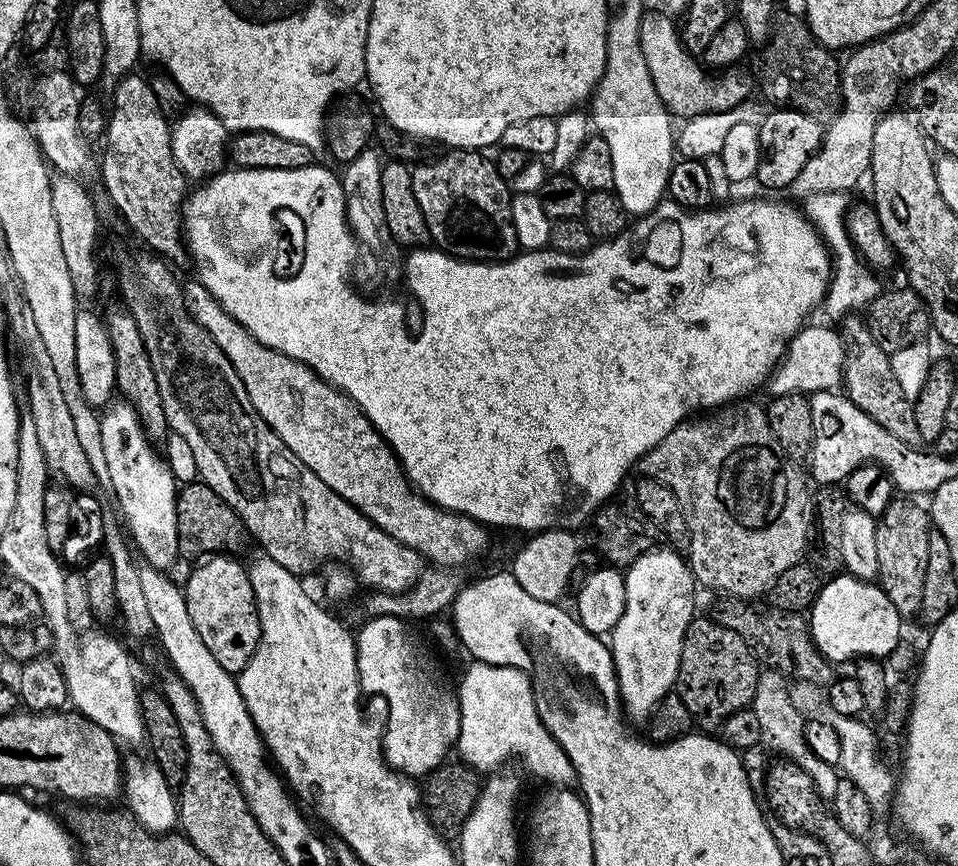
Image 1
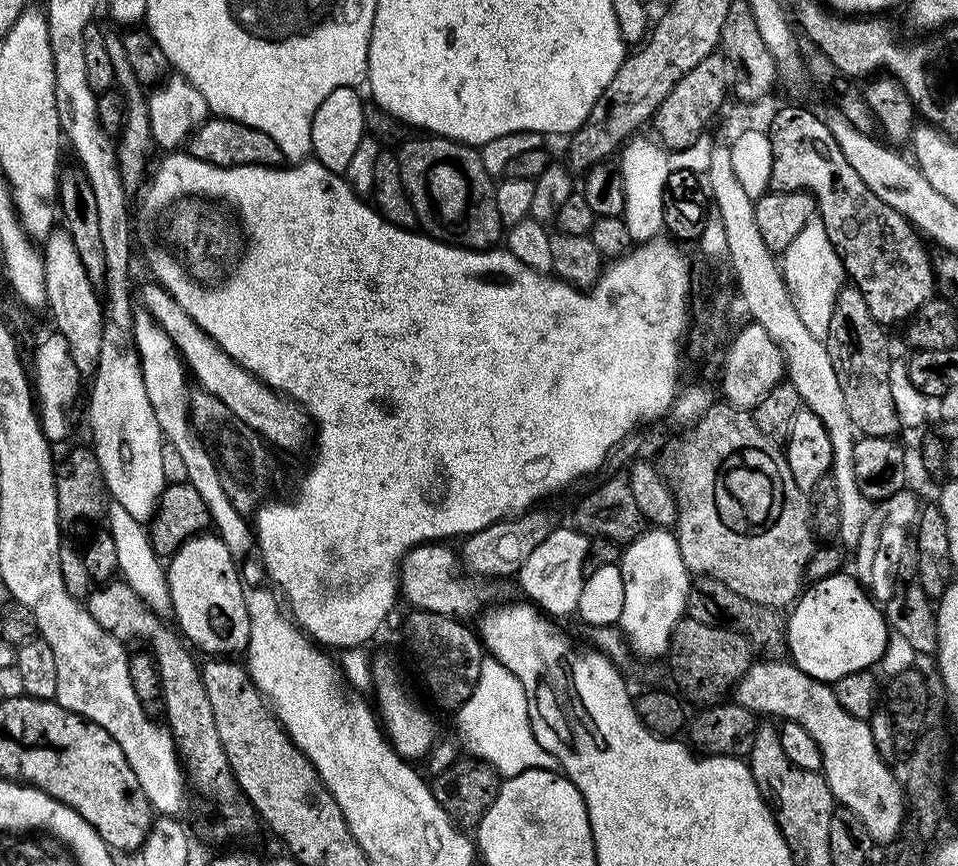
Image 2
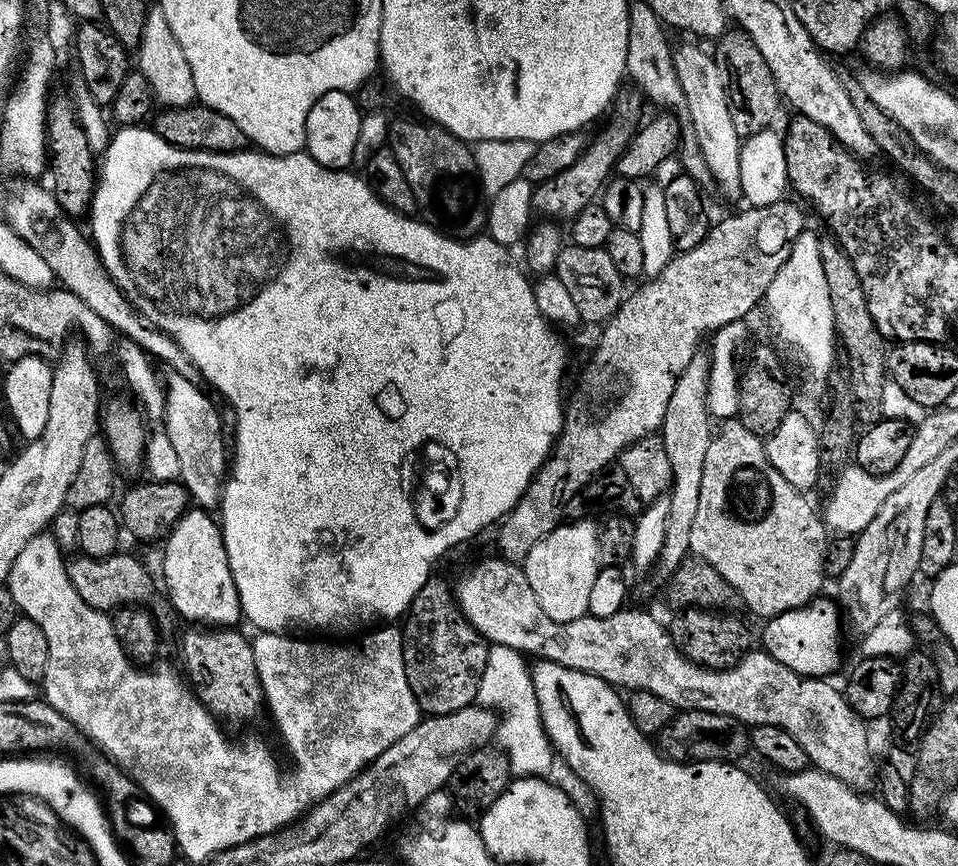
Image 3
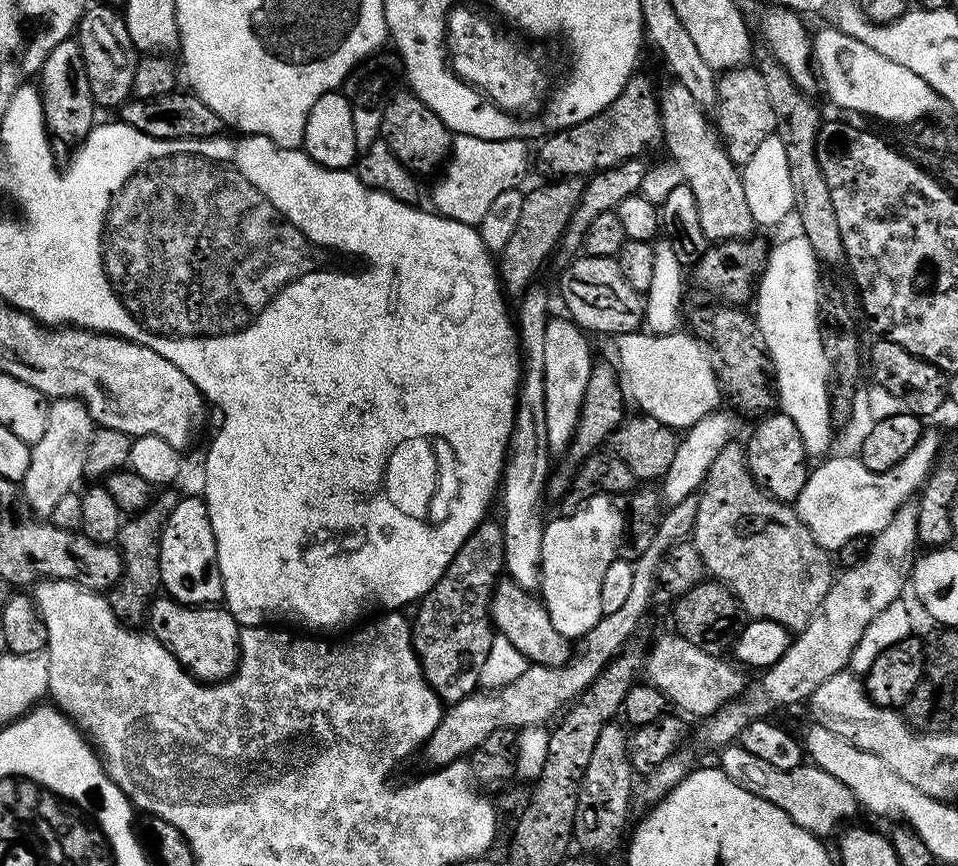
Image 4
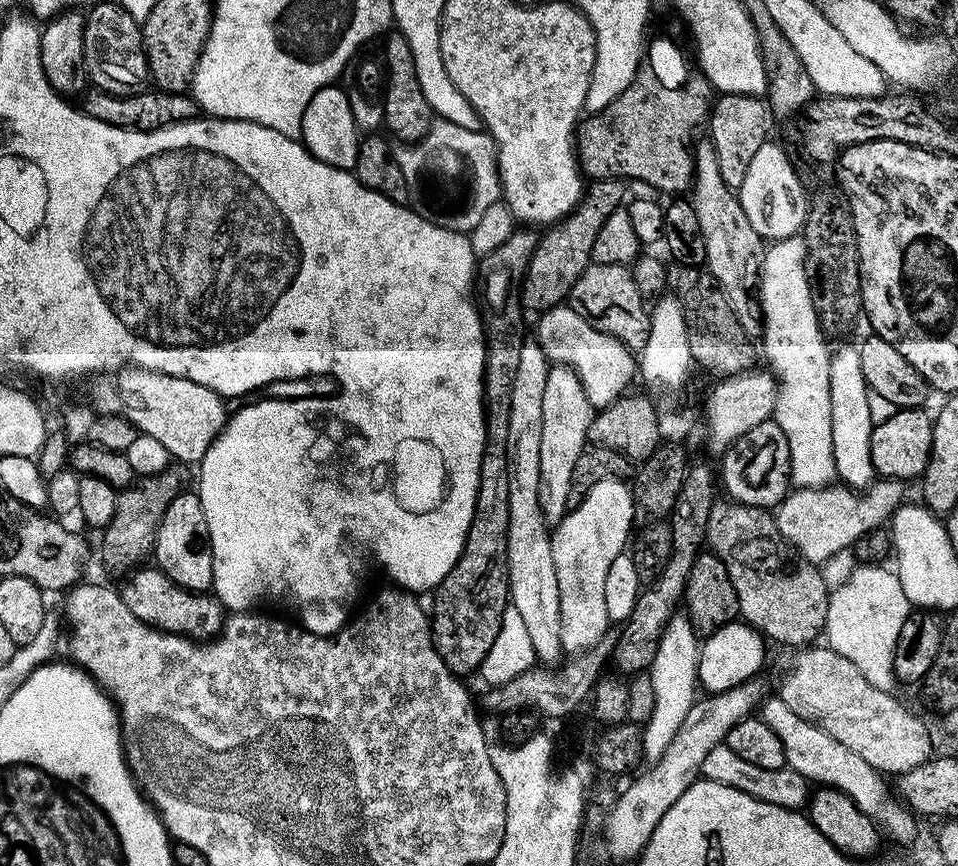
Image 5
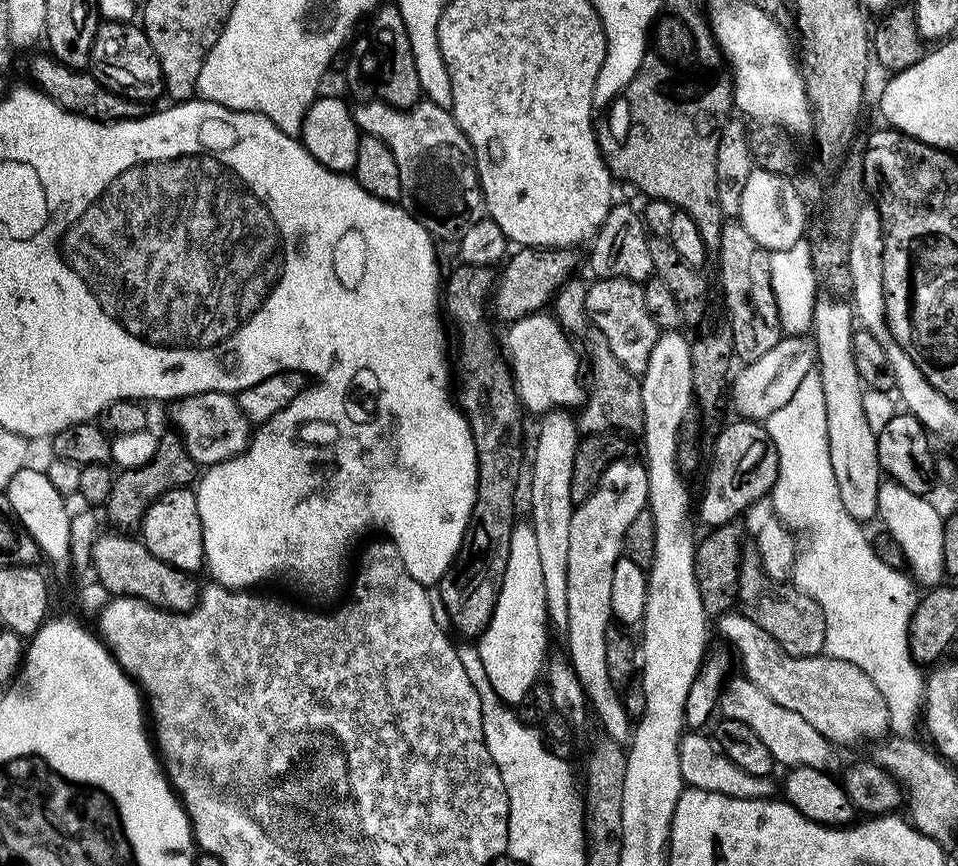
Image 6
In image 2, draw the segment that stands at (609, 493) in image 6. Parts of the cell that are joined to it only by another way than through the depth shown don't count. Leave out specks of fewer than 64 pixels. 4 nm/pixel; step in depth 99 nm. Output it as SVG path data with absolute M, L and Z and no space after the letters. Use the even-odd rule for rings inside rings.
M553 527L550 538L546 538L546 542L542 542L531 552L530 558L526 558L526 562L522 562L518 573L518 581L520 580L520 588L525 592L527 599L531 601L535 607L549 617L573 615L578 606L578 598L582 598L582 586L584 585L584 577L586 575L586 561L589 553L589 537L582 532L577 532L575 527L568 528Z

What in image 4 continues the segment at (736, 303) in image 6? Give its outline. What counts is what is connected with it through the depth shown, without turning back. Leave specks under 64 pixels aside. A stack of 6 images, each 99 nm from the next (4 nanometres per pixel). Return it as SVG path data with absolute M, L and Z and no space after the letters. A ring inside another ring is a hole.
M668 82L664 89L661 87L658 99L664 134L662 144L665 149L668 147L680 171L679 179L688 184L690 190L694 190L694 198L698 198L698 219L702 222L702 234L706 234L709 242L751 237L754 221L746 202L744 177L741 169L729 158L709 115L707 118L704 114L705 107L696 101L690 90L686 90L686 86L675 82Z

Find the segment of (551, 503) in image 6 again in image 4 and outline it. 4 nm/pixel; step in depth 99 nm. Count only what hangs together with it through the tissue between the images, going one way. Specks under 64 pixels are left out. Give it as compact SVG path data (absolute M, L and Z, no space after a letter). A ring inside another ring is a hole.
M553 315L546 326L546 347L542 354L544 363L544 389L546 390L546 442L549 453L567 453L576 427L580 422L580 411L586 398L586 386L594 367L589 337L571 318Z

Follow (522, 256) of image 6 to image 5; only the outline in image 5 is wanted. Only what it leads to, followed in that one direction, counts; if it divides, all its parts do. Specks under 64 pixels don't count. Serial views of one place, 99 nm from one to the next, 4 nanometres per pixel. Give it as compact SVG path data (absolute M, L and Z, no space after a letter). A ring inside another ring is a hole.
M594 180L584 189L584 197L578 202L578 206L563 220L557 221L547 229L545 236L541 235L536 243L536 250L530 260L530 266L524 275L524 282L520 285L520 300L524 303L525 309L529 313L543 314L552 308L561 307L567 301L570 290L574 290L574 282L582 278L582 274L588 265L592 263L592 251L594 242L598 239L598 234L602 231L602 225L606 223L606 218L614 214L625 203L623 180Z

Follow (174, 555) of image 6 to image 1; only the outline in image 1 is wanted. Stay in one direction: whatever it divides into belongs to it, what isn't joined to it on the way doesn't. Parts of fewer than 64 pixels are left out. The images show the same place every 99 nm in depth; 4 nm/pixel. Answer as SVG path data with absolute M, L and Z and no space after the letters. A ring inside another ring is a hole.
M212 554L200 563L182 584L190 622L194 622L194 630L198 630L202 642L206 642L222 670L239 674L251 662L260 641L260 619L248 569L228 554Z

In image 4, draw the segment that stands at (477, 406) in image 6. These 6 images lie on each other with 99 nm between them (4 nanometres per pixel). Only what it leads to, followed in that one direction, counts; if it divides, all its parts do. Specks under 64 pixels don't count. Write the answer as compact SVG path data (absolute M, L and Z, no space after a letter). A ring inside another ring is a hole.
M556 178L552 184L544 184L541 188L536 188L533 192L530 190L524 192L524 201L522 202L522 215L518 217L518 226L514 230L514 235L510 242L498 254L498 275L503 291L509 297L519 298L524 295L524 291L537 279L536 271L548 260L548 255L563 241L564 231L570 222L570 214L574 214L574 206L578 206L578 198L582 198L584 190L584 180L580 178ZM491 518L481 520L480 525L462 542L458 554L446 566L446 570L434 582L434 586L426 595L420 597L415 605L416 617L411 617L412 645L416 657L420 660L424 681L434 690L434 694L445 705L457 704L471 692L480 688L482 666L486 662L486 654L490 654L494 625L490 615L492 592L504 572L504 526L496 524Z

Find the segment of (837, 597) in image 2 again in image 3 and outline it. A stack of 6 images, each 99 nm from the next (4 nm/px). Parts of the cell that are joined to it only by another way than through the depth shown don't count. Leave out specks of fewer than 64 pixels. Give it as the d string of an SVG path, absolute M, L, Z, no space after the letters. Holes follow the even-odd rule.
M817 596L806 605L780 613L763 623L763 651L800 676L829 677L840 662L842 612L833 597L824 597Z

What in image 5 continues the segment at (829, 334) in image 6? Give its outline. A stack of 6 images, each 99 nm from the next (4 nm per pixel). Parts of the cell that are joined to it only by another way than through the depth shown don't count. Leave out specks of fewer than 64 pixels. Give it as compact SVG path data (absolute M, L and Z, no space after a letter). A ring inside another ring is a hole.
M840 342L837 348L831 353L832 361L830 362L830 430L832 431L832 453L834 454L834 462L836 463L836 474L837 477L847 487L853 490L863 490L868 487L869 484L873 483L874 473L872 471L872 463L870 462L870 434L872 433L874 425L870 418L870 407L867 402L867 394L869 391L868 383L862 378L862 362L860 361L860 349L855 343L853 344L842 344L846 342Z

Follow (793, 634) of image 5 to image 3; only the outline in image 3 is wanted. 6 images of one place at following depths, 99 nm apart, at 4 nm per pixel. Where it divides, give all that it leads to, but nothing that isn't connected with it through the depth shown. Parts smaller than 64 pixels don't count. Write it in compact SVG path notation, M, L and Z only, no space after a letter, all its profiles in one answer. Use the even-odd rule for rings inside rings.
M733 418L719 425L718 431L713 435L710 446L706 450L706 462L702 462L702 491L698 497L698 515L694 517L694 527L690 530L690 552L693 557L704 559L712 568L716 568L724 580L736 590L741 603L746 604L750 611L767 620L790 609L802 607L821 593L822 580L825 581L826 578L824 558L830 536L827 525L821 518L817 507L815 510L808 500L809 497L797 491L794 486L790 486L786 478L782 478L782 474L778 474L778 470L770 466L770 458L764 446L765 441L755 436L750 430L746 430L746 426L742 426L739 419Z

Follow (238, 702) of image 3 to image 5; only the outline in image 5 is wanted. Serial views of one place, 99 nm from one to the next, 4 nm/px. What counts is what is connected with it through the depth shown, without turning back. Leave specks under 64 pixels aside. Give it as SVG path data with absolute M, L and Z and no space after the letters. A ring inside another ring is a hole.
M141 566L127 577L118 591L126 610L160 632L172 632L175 636L187 636L197 642L213 639L220 634L226 619L226 609L215 595L208 592L191 592L178 586L158 566Z

